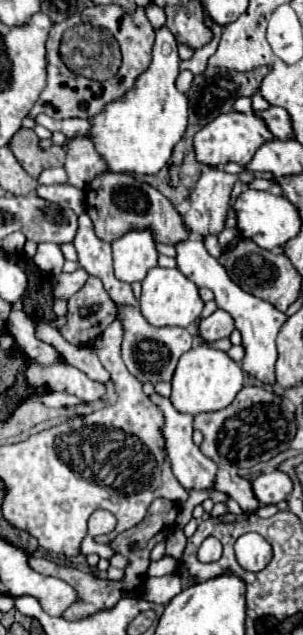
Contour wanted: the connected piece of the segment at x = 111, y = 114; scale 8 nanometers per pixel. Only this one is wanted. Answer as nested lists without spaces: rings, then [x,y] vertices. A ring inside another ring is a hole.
[[[163,27],[157,31],[153,45],[153,61],[147,71],[137,77],[135,85],[121,99],[107,103],[101,115],[89,119],[91,129],[87,137],[93,139],[93,145],[97,147],[101,159],[105,159],[109,171],[155,175],[169,163],[173,147],[185,135],[189,115],[189,97],[175,87],[177,75],[177,41],[173,33]]]

